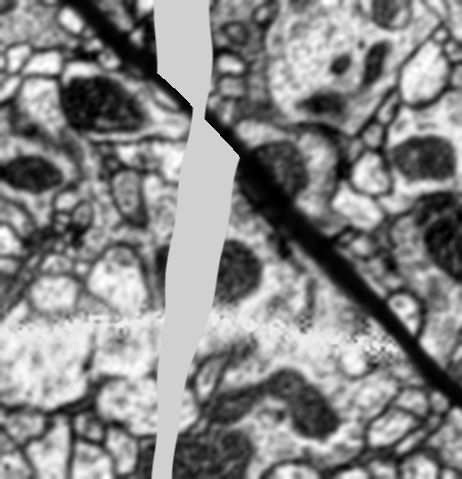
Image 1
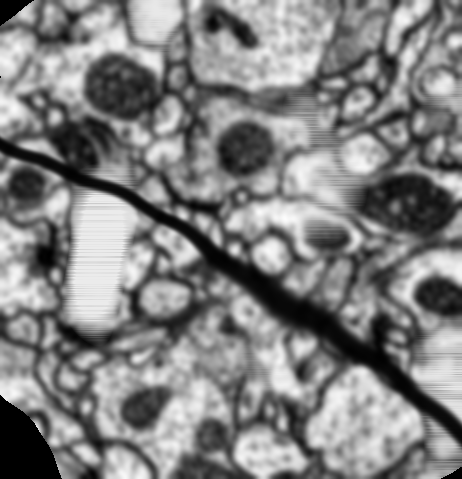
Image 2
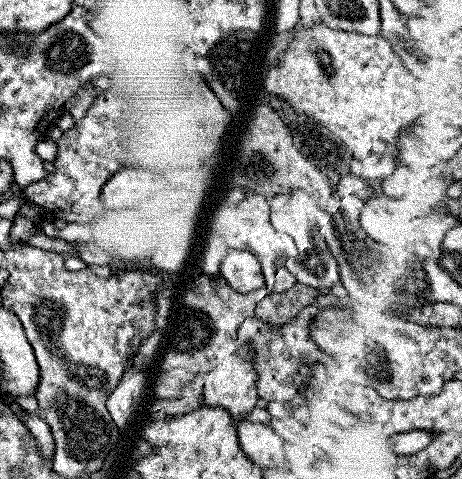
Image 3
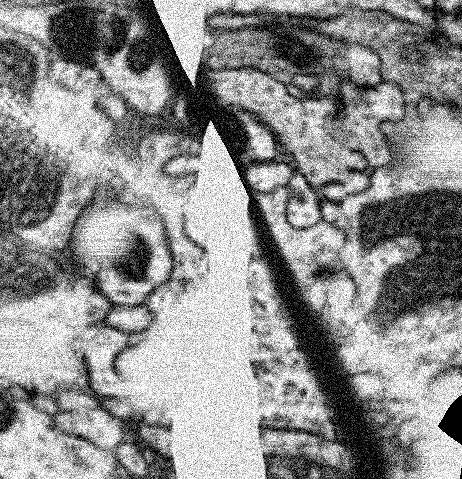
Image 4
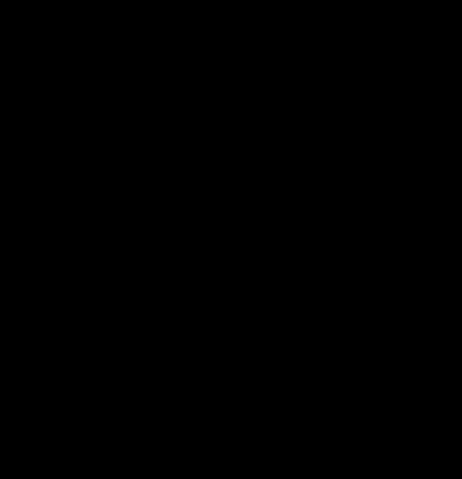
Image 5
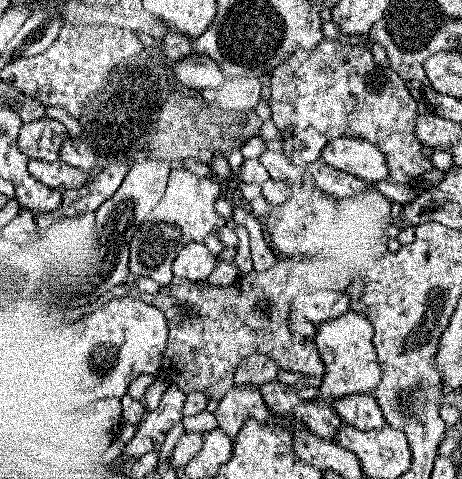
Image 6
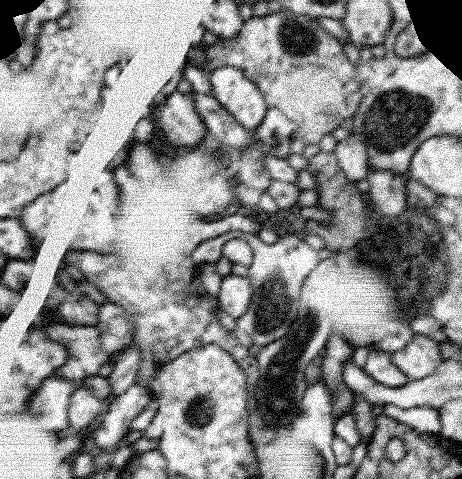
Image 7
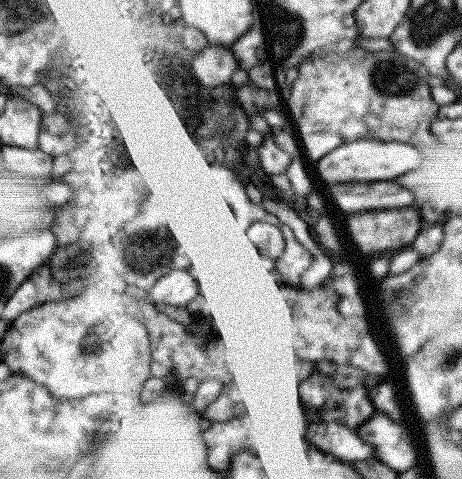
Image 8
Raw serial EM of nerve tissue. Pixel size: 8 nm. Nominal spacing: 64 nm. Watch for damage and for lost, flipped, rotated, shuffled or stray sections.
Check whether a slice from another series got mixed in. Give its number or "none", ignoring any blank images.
4

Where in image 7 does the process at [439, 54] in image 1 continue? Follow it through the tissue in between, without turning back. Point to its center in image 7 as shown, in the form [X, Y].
[440, 163]

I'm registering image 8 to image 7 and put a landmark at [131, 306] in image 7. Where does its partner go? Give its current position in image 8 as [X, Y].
[311, 346]

